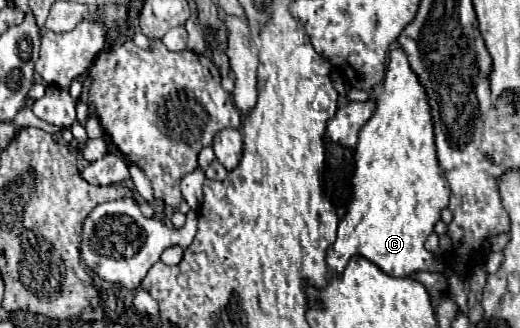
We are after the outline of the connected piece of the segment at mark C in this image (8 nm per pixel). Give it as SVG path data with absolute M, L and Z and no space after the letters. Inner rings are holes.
M401 47L391 49L387 73L383 81L383 91L377 97L377 107L371 115L371 119L363 125L359 133L357 153L355 153L355 175L353 175L353 203L347 209L347 215L339 221L337 239L327 251L327 265L335 275L341 275L345 269L345 263L361 255L381 267L387 275L411 275L419 271L429 273L445 273L451 277L451 297L459 305L461 311L467 311L467 295L469 295L469 279L457 275L455 271L445 269L443 263L435 261L435 255L425 251L423 243L433 233L435 223L439 221L441 211L449 205L449 183L445 179L443 169L437 161L437 149L435 149L435 133L433 133L433 117L431 107L427 99L427 91L421 85L419 77L411 69L407 61L407 53Z

